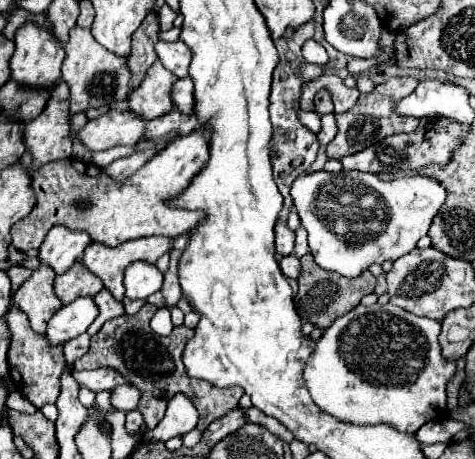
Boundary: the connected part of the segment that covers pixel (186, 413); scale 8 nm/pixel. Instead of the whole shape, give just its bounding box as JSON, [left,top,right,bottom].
[145,397,198,442]

